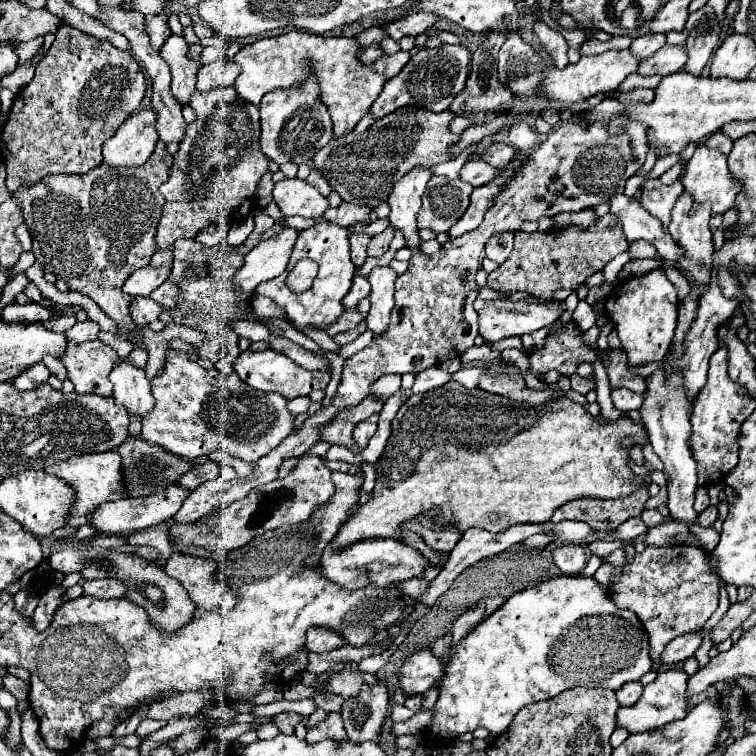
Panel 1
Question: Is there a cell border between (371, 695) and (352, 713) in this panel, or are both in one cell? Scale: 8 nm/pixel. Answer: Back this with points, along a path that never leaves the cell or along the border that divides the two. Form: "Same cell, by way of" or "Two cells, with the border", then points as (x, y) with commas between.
Same cell, by way of (360, 704)

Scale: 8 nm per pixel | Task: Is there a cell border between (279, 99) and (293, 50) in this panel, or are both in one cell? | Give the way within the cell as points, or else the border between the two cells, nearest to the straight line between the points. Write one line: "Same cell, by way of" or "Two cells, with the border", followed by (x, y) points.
Two cells, with the border (259, 106), (264, 94), (279, 89), (291, 89), (297, 83), (301, 83), (311, 69), (317, 74), (321, 99)

